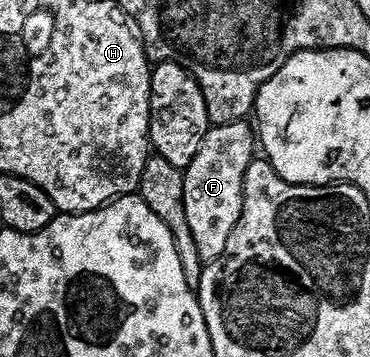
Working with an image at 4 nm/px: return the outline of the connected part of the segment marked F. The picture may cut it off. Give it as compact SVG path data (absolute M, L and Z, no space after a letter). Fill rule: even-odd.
M235 119L229 123L213 123L202 137L194 161L183 168L186 221L190 224L194 245L198 245L198 257L204 263L213 263L220 256L230 229L234 229L242 213L242 177L246 177L246 169L254 158L252 150L257 147L258 139L251 122Z

